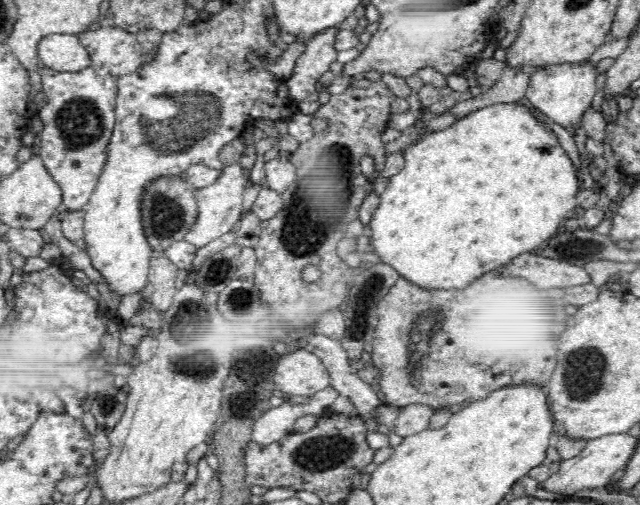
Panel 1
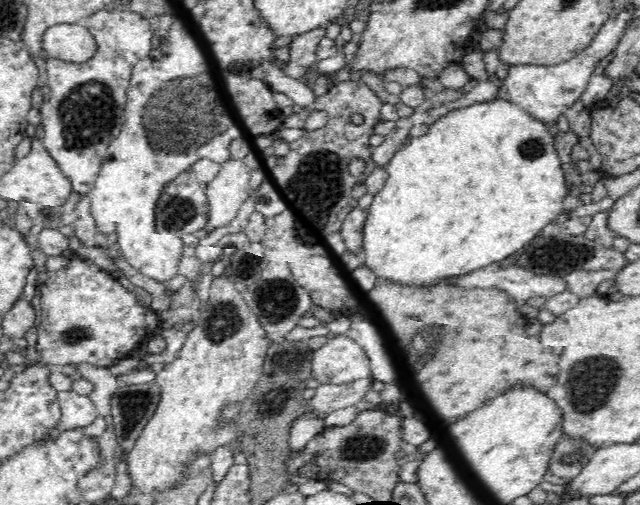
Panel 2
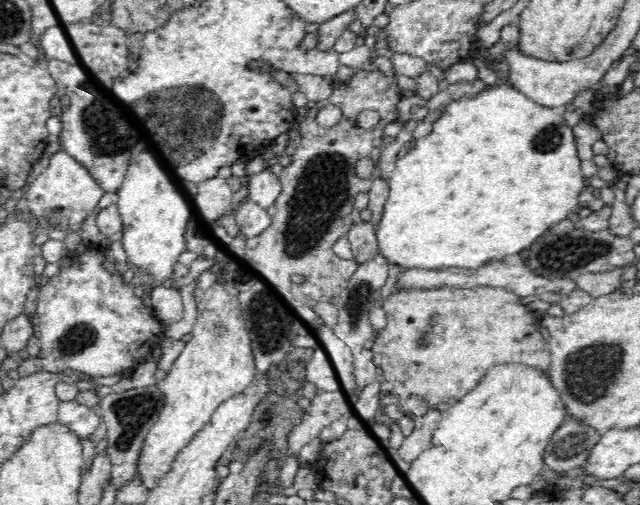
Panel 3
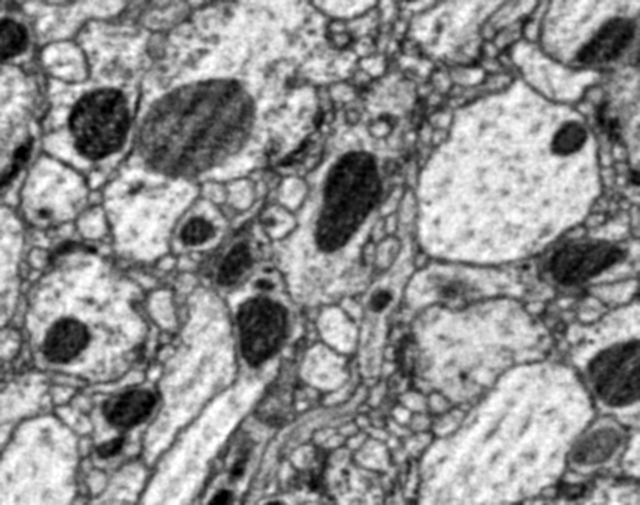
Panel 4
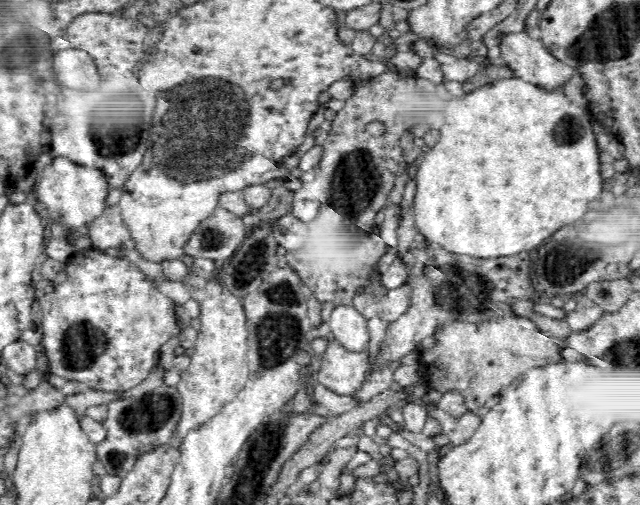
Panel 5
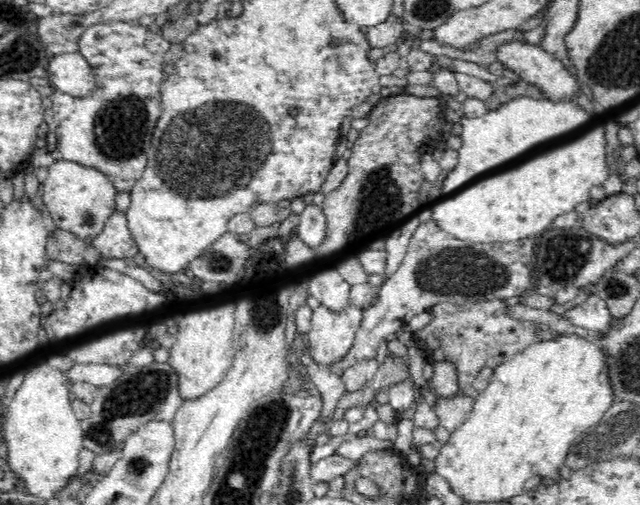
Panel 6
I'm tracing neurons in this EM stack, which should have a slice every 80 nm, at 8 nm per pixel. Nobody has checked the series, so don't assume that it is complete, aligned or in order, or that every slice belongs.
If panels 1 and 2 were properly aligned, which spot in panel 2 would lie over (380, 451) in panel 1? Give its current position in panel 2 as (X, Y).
(418, 438)

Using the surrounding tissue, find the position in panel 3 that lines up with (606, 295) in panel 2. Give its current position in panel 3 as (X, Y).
(615, 289)

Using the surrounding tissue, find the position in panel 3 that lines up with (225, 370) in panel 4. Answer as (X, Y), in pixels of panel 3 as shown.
(241, 370)

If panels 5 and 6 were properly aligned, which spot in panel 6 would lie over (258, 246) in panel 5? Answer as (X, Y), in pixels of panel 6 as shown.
(261, 268)

